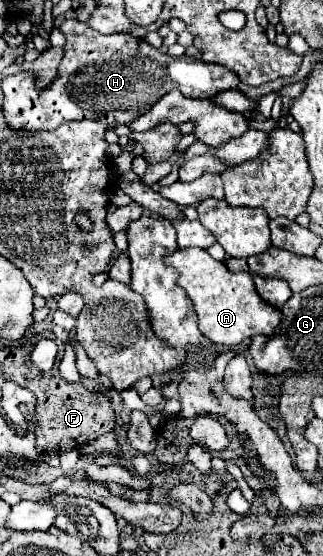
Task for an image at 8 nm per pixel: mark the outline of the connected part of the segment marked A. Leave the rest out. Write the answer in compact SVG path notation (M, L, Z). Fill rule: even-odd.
M179 249L167 257L167 265L179 271L177 285L187 291L199 315L199 331L213 343L237 347L255 335L271 335L281 321L281 309L265 303L253 287L249 273L233 273L223 261L215 261L205 249Z

